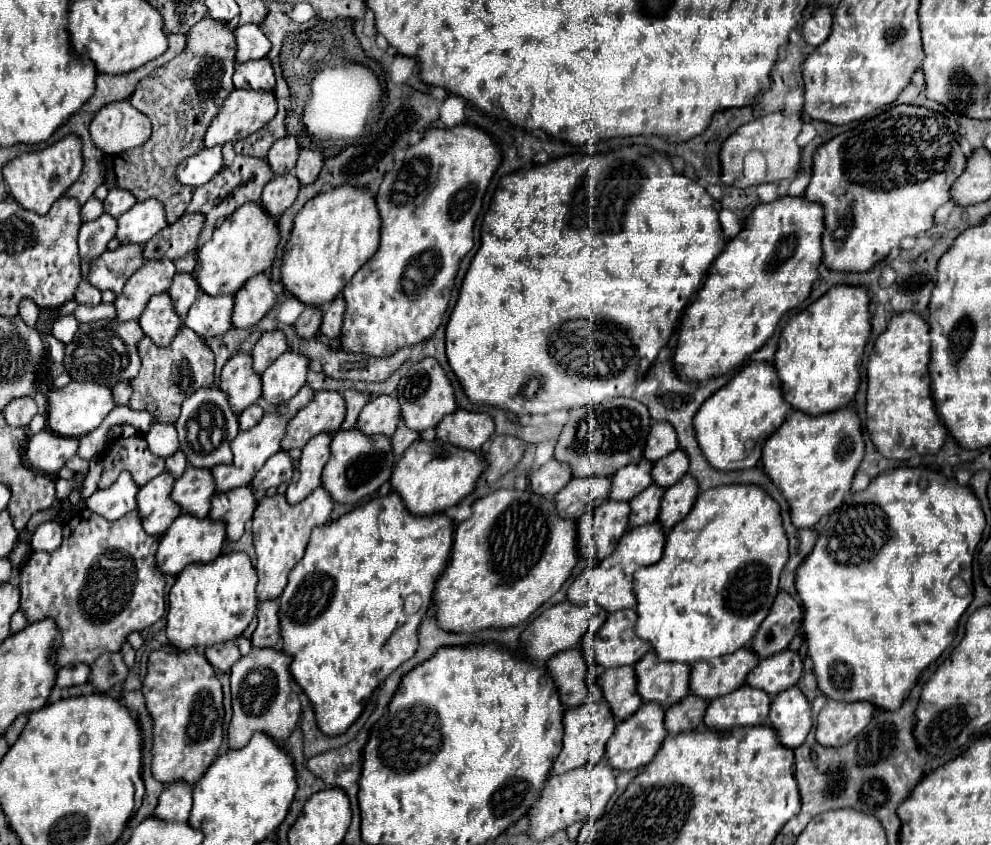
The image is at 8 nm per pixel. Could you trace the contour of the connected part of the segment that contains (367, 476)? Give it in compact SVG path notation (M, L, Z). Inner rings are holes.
M357 428L339 430L331 440L331 454L331 460L323 468L321 484L323 488L327 488L335 502L343 504L355 504L361 498L375 494L381 484L391 478L393 466L397 462L391 448L391 440L387 436L367 436Z

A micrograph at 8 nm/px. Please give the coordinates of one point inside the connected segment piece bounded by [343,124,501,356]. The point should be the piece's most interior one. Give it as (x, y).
(429, 202)

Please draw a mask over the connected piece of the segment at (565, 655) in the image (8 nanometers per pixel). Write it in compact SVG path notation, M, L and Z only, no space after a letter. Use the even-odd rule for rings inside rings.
M583 648L559 652L547 662L547 668L559 686L565 706L579 706L589 698L589 664L583 660Z

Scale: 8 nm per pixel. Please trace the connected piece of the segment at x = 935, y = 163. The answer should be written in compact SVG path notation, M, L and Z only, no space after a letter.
M901 104L901 106L893 106L873 118L867 118L863 122L859 122L853 130L849 132L843 132L835 138L831 138L829 142L821 144L813 156L813 174L811 174L811 184L807 186L805 190L805 198L807 200L813 200L813 202L819 202L823 204L825 208L825 232L823 232L823 264L829 266L831 270L837 270L837 272L867 272L871 270L877 262L885 260L889 256L889 252L893 248L899 248L901 240L911 236L915 238L917 234L921 232L927 232L931 226L933 226L933 216L935 216L935 210L945 204L949 198L951 198L951 186L953 182L963 174L963 168L965 168L965 154L961 152L961 146L959 146L959 122L957 122L957 116L943 116L943 114L937 114L935 110L929 110L929 108L923 108L923 106L909 106L909 104Z

